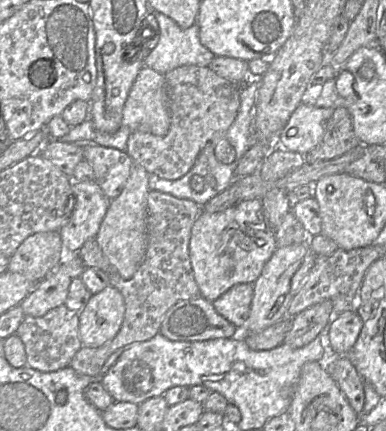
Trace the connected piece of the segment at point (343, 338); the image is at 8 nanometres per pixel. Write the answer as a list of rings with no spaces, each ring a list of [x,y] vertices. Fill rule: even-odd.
[[[356,310],[333,316],[328,327],[331,347],[339,355],[349,355],[363,327],[361,317]]]

